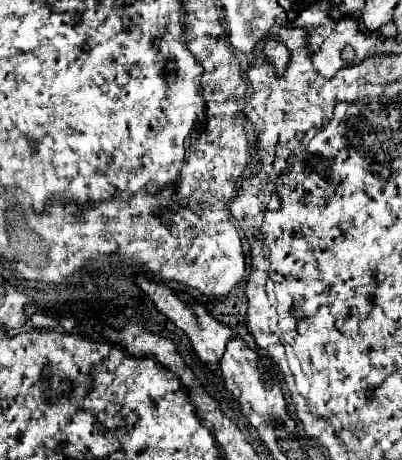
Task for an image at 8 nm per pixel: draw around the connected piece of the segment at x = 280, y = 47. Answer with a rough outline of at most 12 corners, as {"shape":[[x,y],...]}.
{"shape":[[271,37],[263,43],[263,57],[275,73],[286,70],[291,53],[281,41]]}

